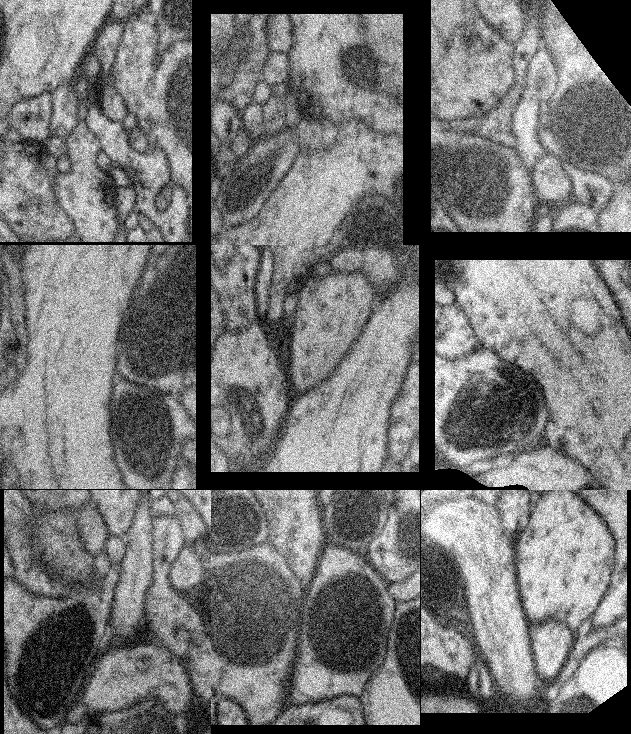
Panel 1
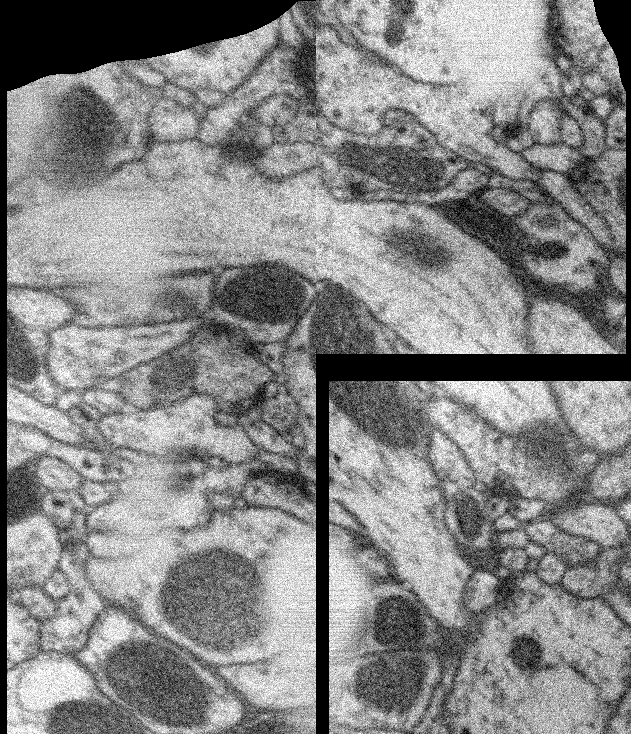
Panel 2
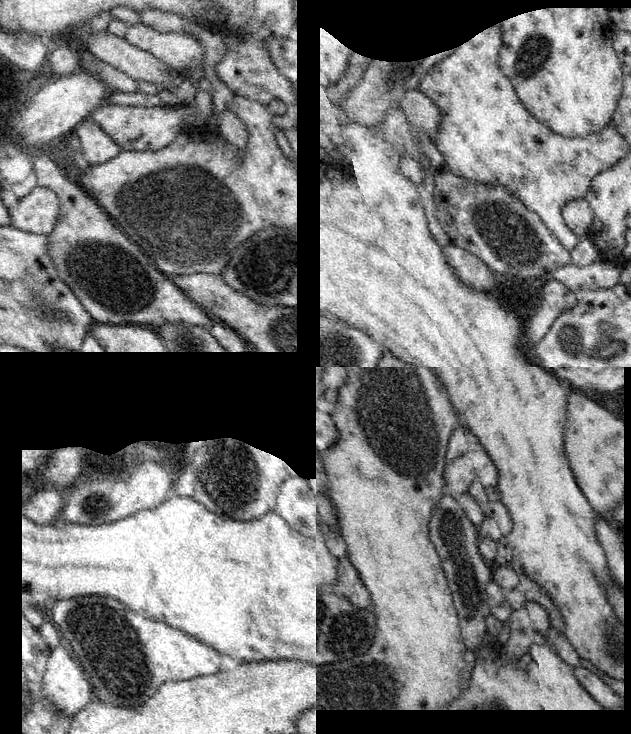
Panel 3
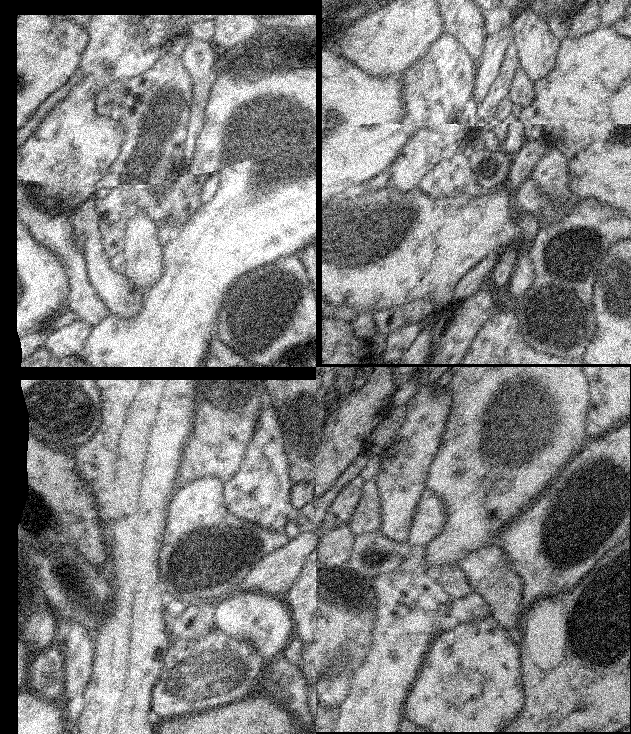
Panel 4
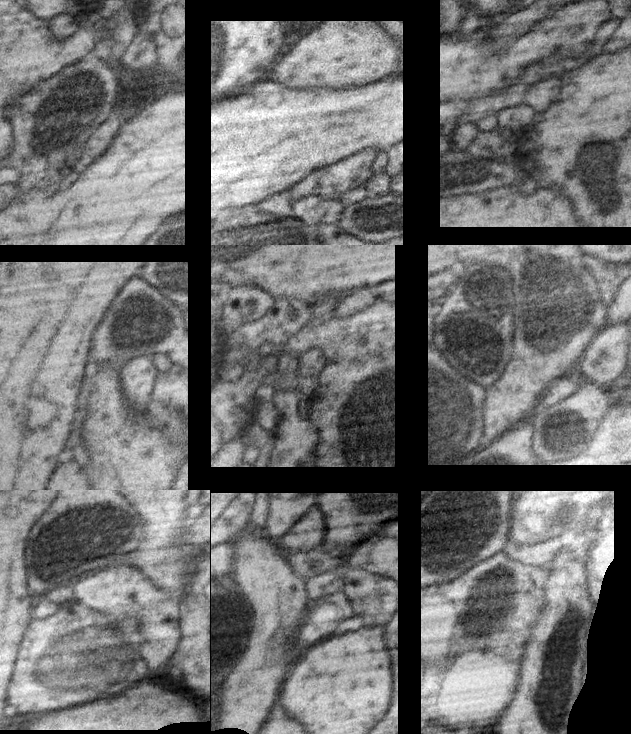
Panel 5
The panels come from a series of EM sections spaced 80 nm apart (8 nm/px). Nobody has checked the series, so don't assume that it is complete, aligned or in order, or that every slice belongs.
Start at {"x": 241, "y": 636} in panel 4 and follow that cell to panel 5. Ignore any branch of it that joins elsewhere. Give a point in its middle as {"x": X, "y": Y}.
{"x": 120, "y": 592}

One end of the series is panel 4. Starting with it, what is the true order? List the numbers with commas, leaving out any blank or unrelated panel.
4, 2, 1, 5, 3

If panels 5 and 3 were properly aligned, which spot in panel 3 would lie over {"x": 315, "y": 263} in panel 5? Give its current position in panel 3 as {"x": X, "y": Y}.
{"x": 361, "y": 497}

